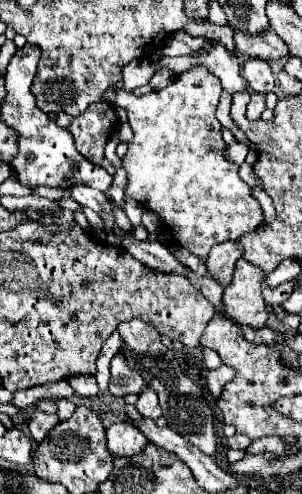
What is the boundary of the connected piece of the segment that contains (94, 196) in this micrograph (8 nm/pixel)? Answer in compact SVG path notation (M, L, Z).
M76 185L76 187L70 187L70 199L78 201L80 205L86 205L90 209L94 209L96 213L102 213L102 211L114 211L112 205L106 201L106 195L102 191L96 191L88 185Z

